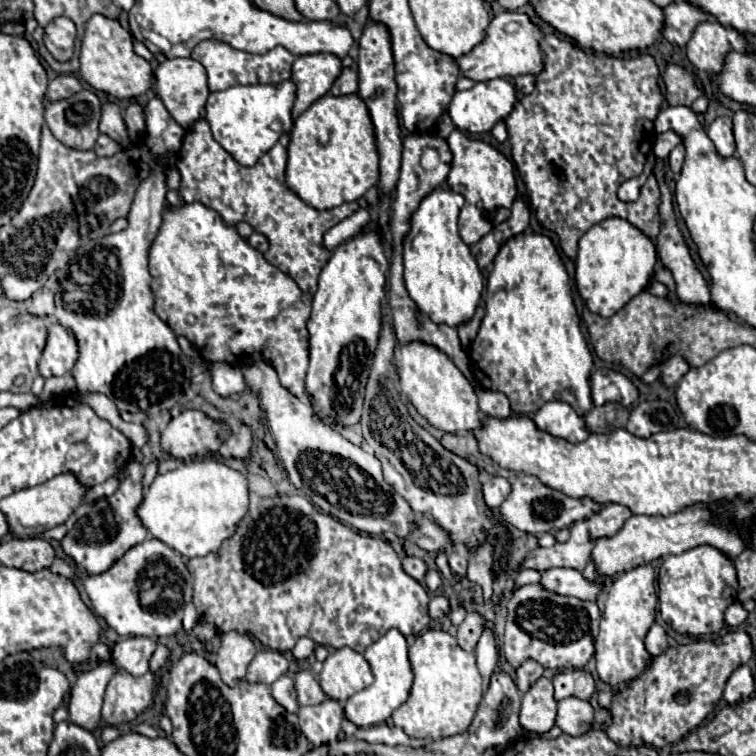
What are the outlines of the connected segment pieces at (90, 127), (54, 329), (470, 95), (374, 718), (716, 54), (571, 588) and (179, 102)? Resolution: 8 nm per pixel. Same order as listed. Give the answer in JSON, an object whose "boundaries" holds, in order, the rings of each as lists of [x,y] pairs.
{"boundaries":[[[[79,90],[67,100],[45,106],[45,122],[53,136],[75,150],[91,150],[99,136],[101,100],[91,90]]],[[[57,322],[47,326],[47,344],[43,348],[41,360],[39,360],[39,374],[49,376],[63,376],[71,372],[75,360],[77,360],[77,344],[75,338]]],[[[495,78],[487,82],[477,82],[469,90],[455,92],[447,106],[447,112],[459,130],[481,134],[481,132],[489,132],[495,126],[495,122],[503,120],[503,116],[507,116],[507,112],[511,112],[511,108],[515,106],[515,100],[517,100],[517,94],[515,94],[513,84],[505,78]]],[[[391,628],[387,634],[383,634],[377,642],[373,642],[365,652],[365,660],[369,662],[373,670],[373,684],[363,688],[361,692],[353,694],[347,704],[345,704],[345,716],[355,724],[355,726],[375,726],[383,724],[399,704],[403,704],[411,692],[413,684],[413,672],[411,672],[411,662],[407,658],[407,640],[405,636]]],[[[701,22],[693,30],[691,40],[687,42],[687,58],[697,70],[719,72],[723,66],[723,56],[729,50],[747,52],[751,46],[743,40],[739,32],[731,32],[731,28],[723,28],[715,22]]],[[[551,568],[545,570],[541,584],[551,588],[551,592],[559,592],[561,596],[575,596],[581,600],[595,600],[603,588],[597,580],[587,580],[581,570],[573,568]]],[[[173,58],[157,64],[153,68],[153,86],[157,90],[157,96],[169,110],[169,114],[177,120],[179,126],[189,128],[193,122],[205,118],[205,102],[209,96],[207,88],[207,74],[205,68],[193,60],[193,58]]]]}

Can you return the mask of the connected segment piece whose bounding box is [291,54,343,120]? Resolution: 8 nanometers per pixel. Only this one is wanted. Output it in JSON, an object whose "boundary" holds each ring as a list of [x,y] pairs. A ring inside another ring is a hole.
{"boundary":[[[305,54],[295,58],[291,74],[291,80],[297,86],[297,100],[291,110],[293,120],[329,92],[341,68],[341,60],[331,54]]]}

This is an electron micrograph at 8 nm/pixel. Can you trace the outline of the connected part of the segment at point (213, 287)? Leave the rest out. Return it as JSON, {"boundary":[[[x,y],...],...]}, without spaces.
{"boundary":[[[201,202],[181,206],[167,204],[161,228],[149,248],[149,272],[153,276],[151,292],[155,298],[155,314],[165,320],[177,336],[185,336],[205,360],[243,366],[247,358],[261,358],[275,368],[279,382],[291,394],[305,398],[305,374],[309,364],[307,320],[311,316],[311,302],[299,302],[303,292],[291,276],[267,264],[263,254],[251,248],[233,226],[223,224],[215,210]]]}

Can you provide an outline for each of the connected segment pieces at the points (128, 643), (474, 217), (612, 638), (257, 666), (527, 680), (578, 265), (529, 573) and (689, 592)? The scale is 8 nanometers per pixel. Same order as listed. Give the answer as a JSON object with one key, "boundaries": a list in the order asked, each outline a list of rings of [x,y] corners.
{"boundaries":[[[[145,636],[125,638],[113,648],[113,664],[119,670],[129,672],[131,676],[139,678],[149,668],[149,660],[157,648],[157,642]]],[[[453,130],[447,142],[453,152],[453,164],[447,176],[447,184],[453,192],[465,198],[465,206],[461,208],[461,214],[459,214],[459,234],[465,244],[473,246],[487,232],[491,232],[495,224],[503,222],[509,216],[509,208],[517,196],[513,164],[492,145],[465,136],[459,130]]],[[[651,564],[627,570],[611,584],[607,604],[601,616],[599,634],[595,638],[597,674],[605,684],[617,686],[621,682],[629,682],[647,668],[651,654],[645,648],[645,636],[651,624],[655,622],[655,610],[657,610],[657,594],[655,594],[655,572]]],[[[261,650],[255,654],[253,662],[247,670],[249,682],[261,682],[261,684],[273,684],[279,676],[287,672],[287,658],[275,650]]],[[[525,660],[521,666],[515,668],[515,684],[521,692],[527,692],[527,688],[539,678],[543,676],[543,666],[535,660]]],[[[607,218],[591,226],[579,240],[575,260],[575,284],[587,308],[599,316],[613,316],[623,304],[635,298],[651,280],[657,262],[653,242],[623,218]]],[[[523,568],[521,574],[517,576],[517,582],[515,582],[515,588],[519,588],[519,584],[531,584],[539,582],[541,578],[541,572],[535,570],[535,568]]],[[[697,546],[677,556],[667,556],[659,568],[661,618],[679,634],[707,636],[723,628],[725,610],[737,600],[737,570],[733,560],[713,546]]]]}

